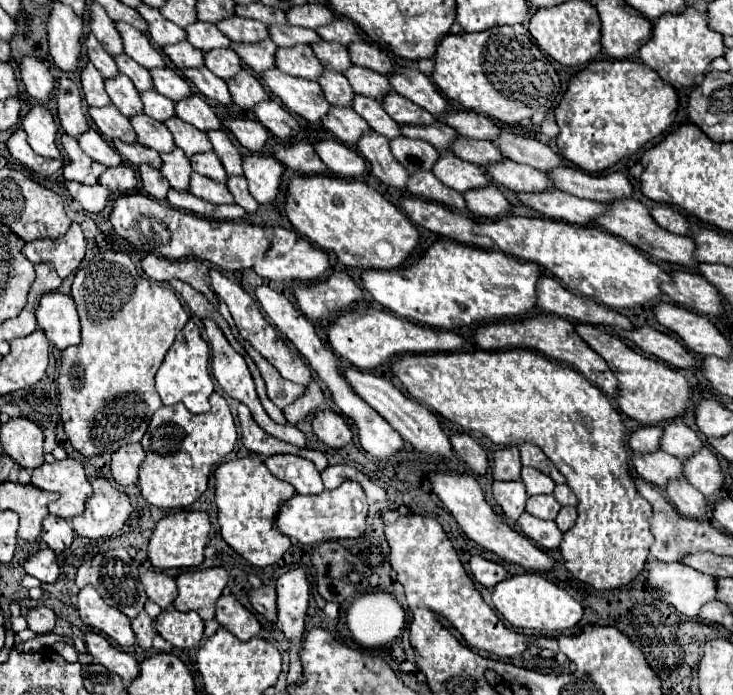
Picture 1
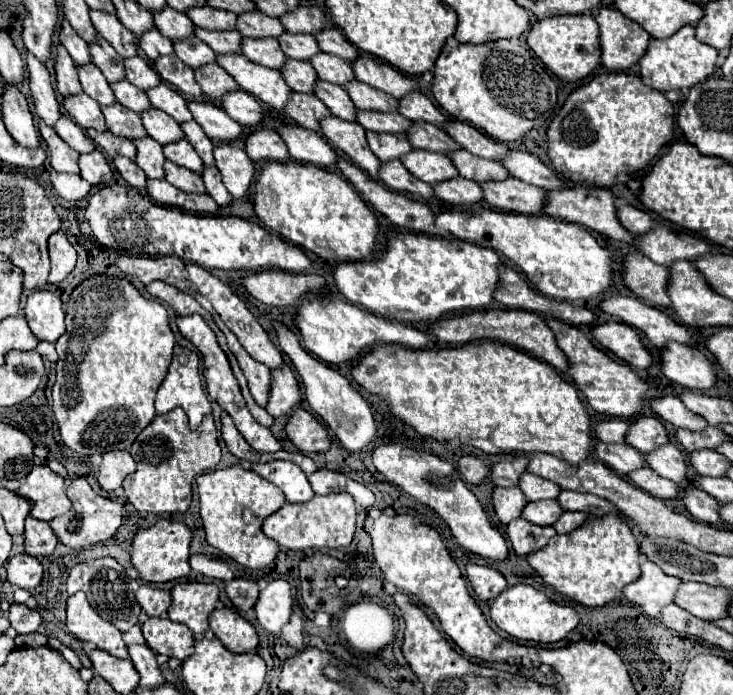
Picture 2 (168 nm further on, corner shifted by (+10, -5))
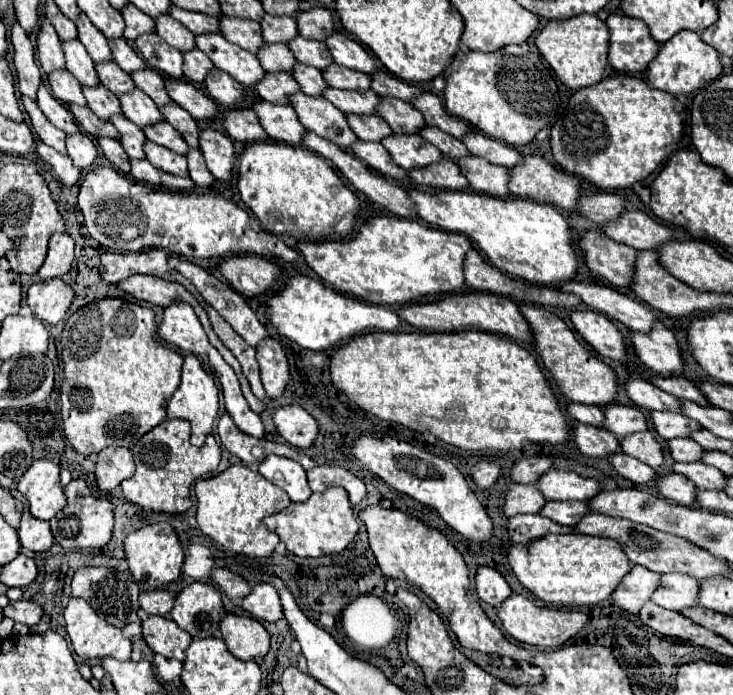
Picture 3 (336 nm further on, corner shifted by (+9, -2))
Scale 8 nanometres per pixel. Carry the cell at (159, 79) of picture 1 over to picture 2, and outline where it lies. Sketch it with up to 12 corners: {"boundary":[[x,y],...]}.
{"boundary":[[140,56],[126,58],[126,80],[140,90],[156,88],[162,80]]}

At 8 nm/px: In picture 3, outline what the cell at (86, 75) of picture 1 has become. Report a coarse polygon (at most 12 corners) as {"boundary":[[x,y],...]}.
{"boundary":[[43,19],[37,31],[37,57],[51,73],[65,69],[61,41]]}

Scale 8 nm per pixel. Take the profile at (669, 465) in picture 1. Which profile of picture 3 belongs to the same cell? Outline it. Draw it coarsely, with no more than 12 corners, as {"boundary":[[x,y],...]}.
{"boundary":[[573,423],[573,443],[587,457],[609,457],[617,437],[603,427]]}

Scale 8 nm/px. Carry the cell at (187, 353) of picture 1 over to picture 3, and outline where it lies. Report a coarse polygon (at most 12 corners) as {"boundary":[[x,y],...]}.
{"boundary":[[195,355],[183,363],[167,419],[191,423],[201,447],[219,413],[219,387]]}

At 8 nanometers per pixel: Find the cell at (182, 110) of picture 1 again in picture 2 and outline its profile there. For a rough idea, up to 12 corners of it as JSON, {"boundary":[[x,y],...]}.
{"boundary":[[166,84],[146,92],[152,106],[188,122],[186,98]]}

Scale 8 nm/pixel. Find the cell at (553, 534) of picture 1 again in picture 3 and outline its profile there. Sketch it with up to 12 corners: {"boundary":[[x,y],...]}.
{"boundary":[[543,515],[509,519],[513,543],[529,543],[547,533],[571,533]]}

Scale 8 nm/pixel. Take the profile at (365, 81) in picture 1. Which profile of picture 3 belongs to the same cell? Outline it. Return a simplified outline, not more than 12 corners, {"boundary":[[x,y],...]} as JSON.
{"boundary":[[297,35],[287,43],[299,63],[323,69],[333,63],[323,41]]}

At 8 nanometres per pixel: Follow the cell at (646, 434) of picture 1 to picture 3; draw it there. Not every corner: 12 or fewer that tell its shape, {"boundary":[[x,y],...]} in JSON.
{"boundary":[[569,403],[579,423],[601,427],[603,411],[595,405]]}

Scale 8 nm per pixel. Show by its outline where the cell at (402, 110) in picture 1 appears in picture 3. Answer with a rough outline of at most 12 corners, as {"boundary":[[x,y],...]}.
{"boundary":[[331,63],[321,73],[331,87],[369,89],[369,75]]}

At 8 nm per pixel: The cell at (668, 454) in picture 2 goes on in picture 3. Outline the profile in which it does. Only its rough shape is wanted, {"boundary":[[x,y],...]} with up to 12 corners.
{"boundary":[[651,431],[619,439],[621,451],[657,469],[663,449]]}

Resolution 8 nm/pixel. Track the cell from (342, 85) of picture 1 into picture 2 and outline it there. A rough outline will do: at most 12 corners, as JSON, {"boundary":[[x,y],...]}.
{"boundary":[[288,60],[284,80],[294,92],[316,92],[318,74],[310,62]]}

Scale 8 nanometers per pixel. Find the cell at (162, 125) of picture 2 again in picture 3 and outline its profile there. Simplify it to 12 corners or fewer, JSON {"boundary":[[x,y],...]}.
{"boundary":[[137,87],[119,95],[123,115],[139,127],[163,121]]}

